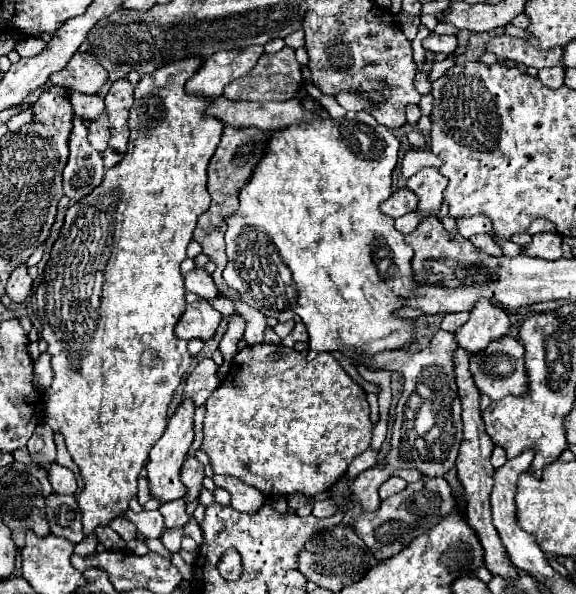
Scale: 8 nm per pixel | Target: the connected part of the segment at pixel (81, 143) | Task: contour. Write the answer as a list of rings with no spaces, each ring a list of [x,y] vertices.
[[[74,118],[74,132],[70,136],[70,158],[64,168],[64,194],[70,200],[80,200],[98,188],[104,180],[102,154],[94,150],[86,138],[82,118]]]

